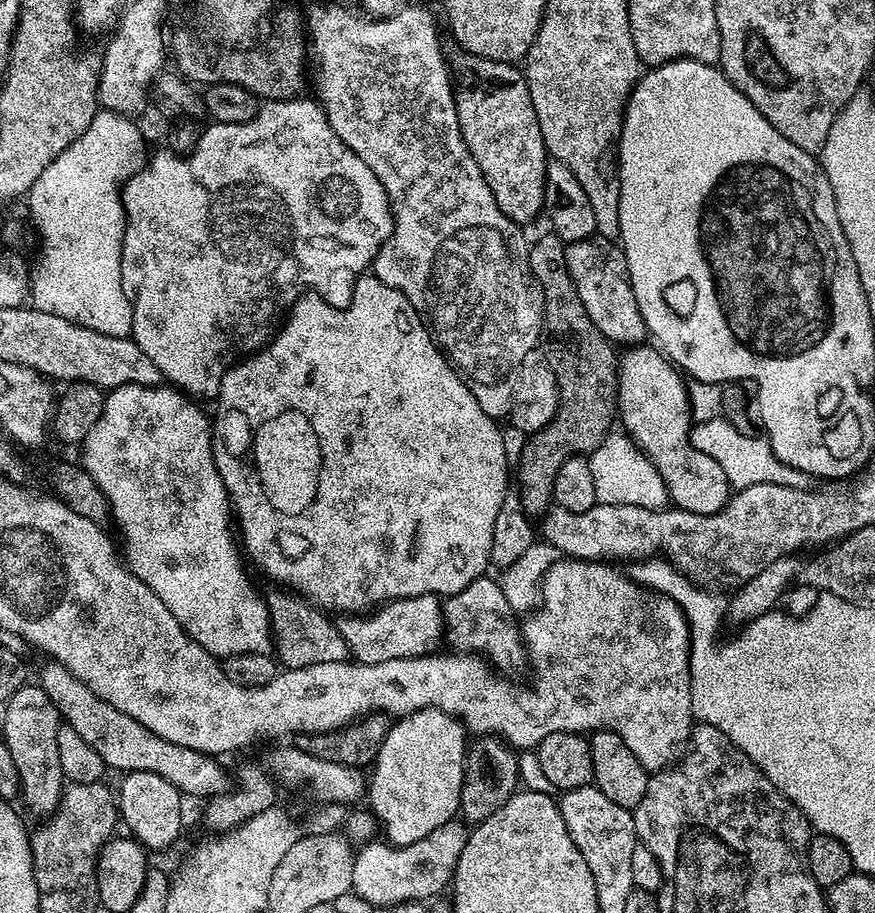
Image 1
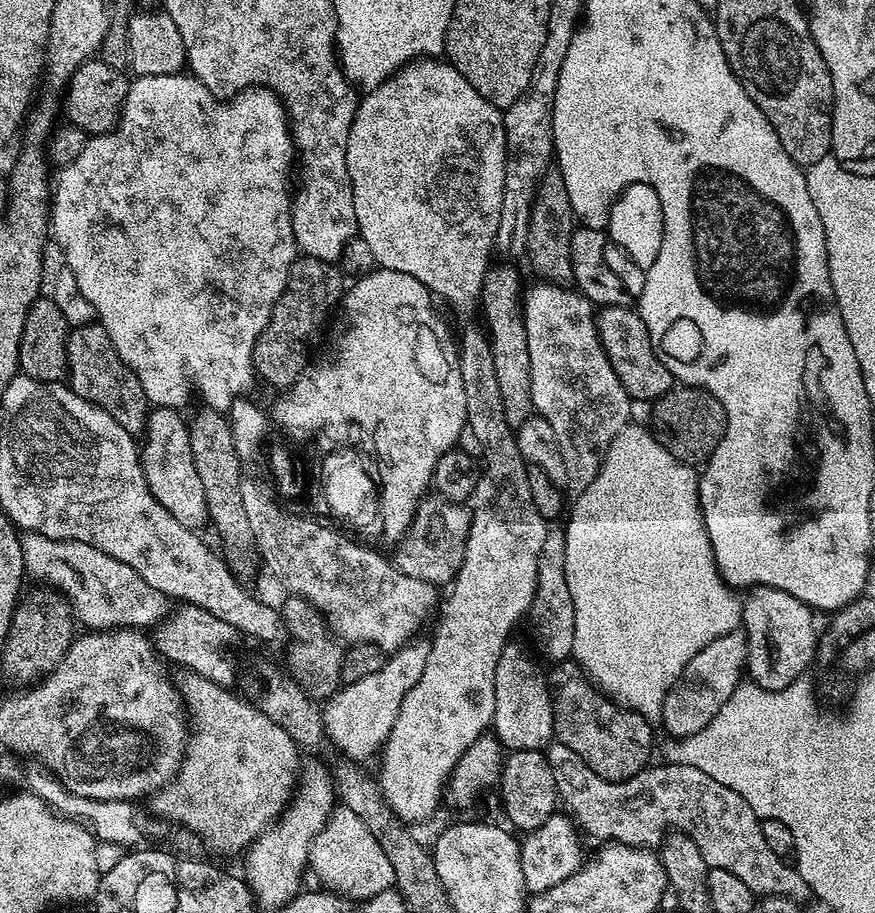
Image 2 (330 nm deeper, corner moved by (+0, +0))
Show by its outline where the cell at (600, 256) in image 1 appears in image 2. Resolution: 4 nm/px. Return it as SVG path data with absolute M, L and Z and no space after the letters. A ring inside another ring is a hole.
M601 307L596 318L596 328L599 330L600 341L620 376L622 386L633 401L649 400L649 402L655 402L666 393L673 391L673 374L658 355L646 322L635 307Z

